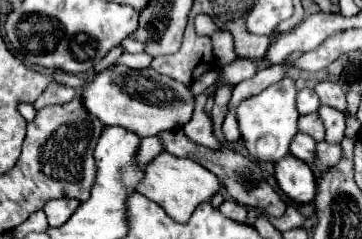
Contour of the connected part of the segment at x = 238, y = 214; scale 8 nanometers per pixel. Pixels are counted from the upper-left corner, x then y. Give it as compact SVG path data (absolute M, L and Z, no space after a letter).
M224 201L224 203L220 205L220 213L226 215L228 219L238 221L238 223L244 223L244 221L246 221L246 207L242 207L242 205L236 203L236 201Z

